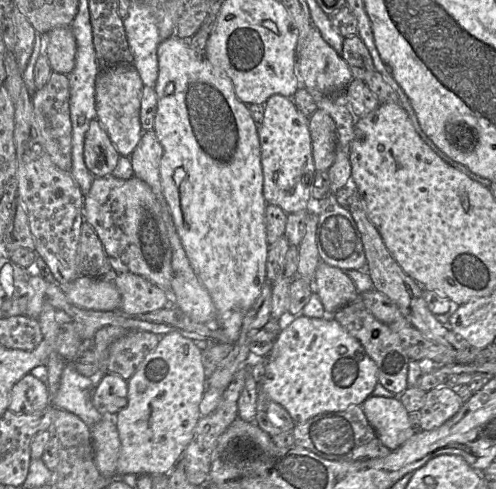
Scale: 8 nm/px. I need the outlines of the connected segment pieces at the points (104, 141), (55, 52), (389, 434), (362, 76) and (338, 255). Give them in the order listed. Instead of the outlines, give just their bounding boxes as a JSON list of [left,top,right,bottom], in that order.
[[83,120,120,177],[46,27,76,75],[361,396,415,451],[341,35,375,81],[312,194,367,270]]

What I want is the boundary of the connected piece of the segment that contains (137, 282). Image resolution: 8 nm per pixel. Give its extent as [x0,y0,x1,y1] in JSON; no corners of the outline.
[113,272,170,315]

